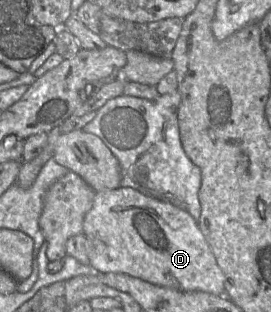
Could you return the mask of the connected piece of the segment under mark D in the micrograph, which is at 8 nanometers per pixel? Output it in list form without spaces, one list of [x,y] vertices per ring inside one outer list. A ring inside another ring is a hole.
[[[130,187],[98,191],[91,209],[84,217],[83,234],[87,239],[87,251],[93,271],[123,273],[179,291],[225,295],[225,276],[197,221],[188,212],[167,201],[144,195]]]

